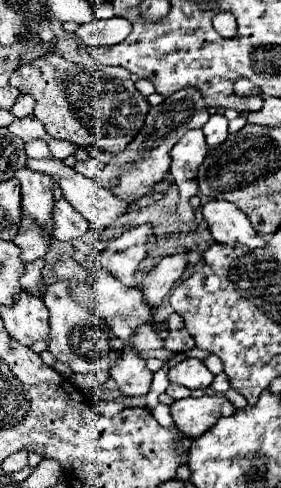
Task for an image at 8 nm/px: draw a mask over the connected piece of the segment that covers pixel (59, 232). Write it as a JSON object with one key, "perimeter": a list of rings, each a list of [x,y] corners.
{"perimeter":[[[62,198],[56,200],[52,216],[54,216],[54,234],[56,240],[60,242],[84,236],[84,232],[88,230],[88,220],[84,220],[84,216],[80,216],[80,212],[76,212],[76,208],[68,204],[68,200]]]}

